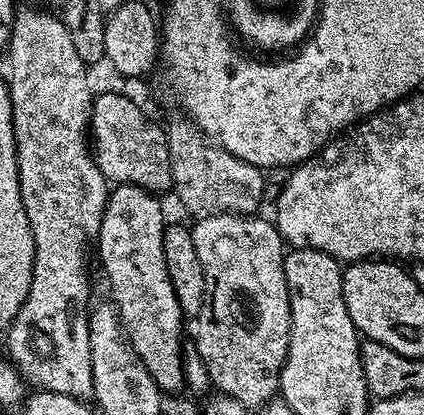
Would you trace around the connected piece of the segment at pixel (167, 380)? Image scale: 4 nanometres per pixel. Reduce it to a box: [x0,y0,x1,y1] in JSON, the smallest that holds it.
[96,185,184,392]

